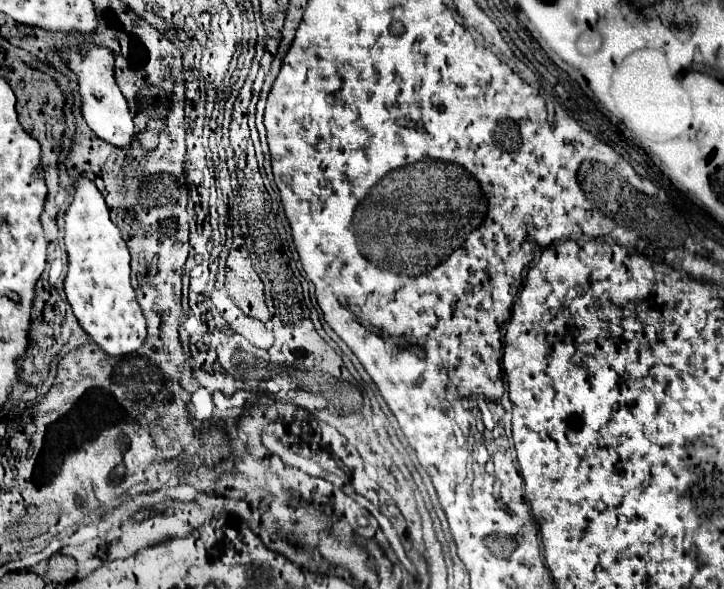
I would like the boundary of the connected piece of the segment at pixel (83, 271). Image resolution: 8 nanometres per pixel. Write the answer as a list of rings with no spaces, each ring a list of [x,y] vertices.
[[[81,175],[75,195],[65,211],[65,247],[69,271],[63,281],[67,301],[91,339],[109,355],[127,355],[147,337],[145,317],[137,305],[129,279],[129,249],[109,219],[109,209],[95,183]]]

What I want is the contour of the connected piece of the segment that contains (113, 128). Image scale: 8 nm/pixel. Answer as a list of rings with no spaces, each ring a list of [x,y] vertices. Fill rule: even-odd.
[[[85,43],[81,47],[71,47],[67,51],[55,49],[55,55],[77,75],[79,95],[81,95],[81,112],[92,131],[99,138],[105,139],[107,143],[113,143],[115,147],[129,149],[135,139],[135,127],[133,127],[127,101],[115,83],[115,57],[111,49]]]

